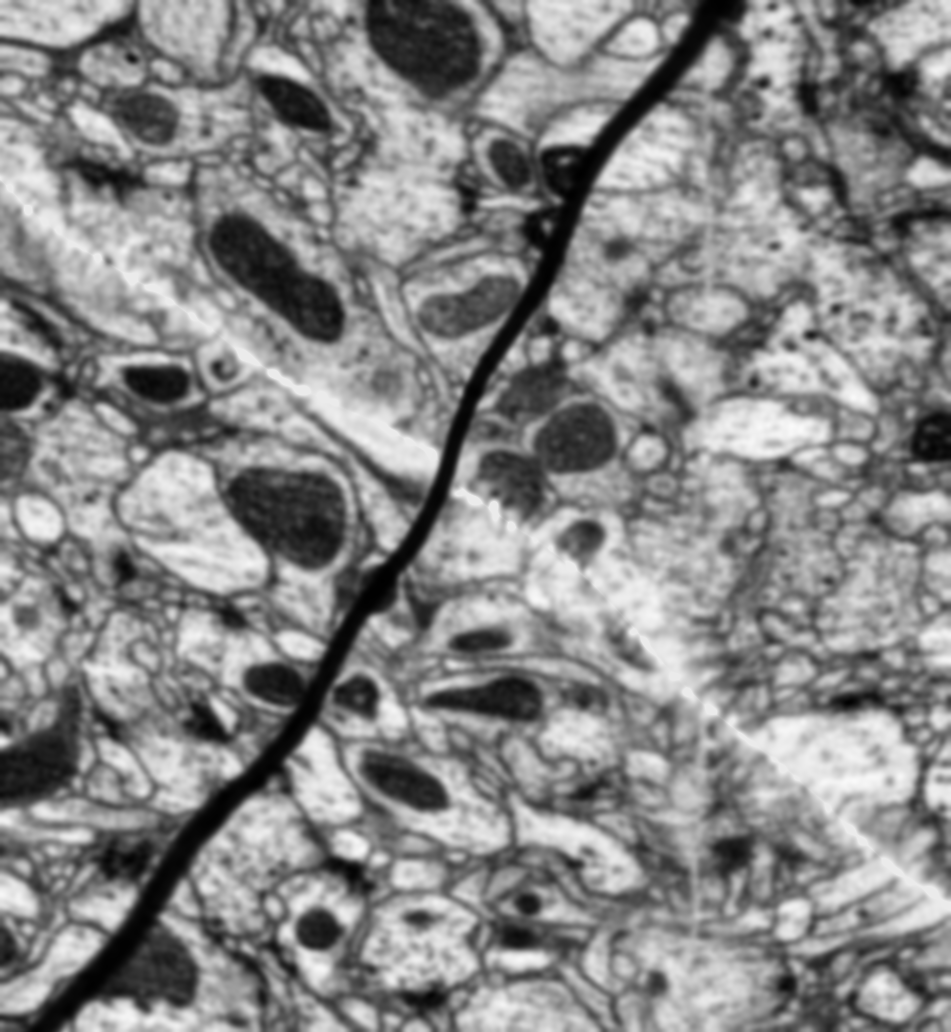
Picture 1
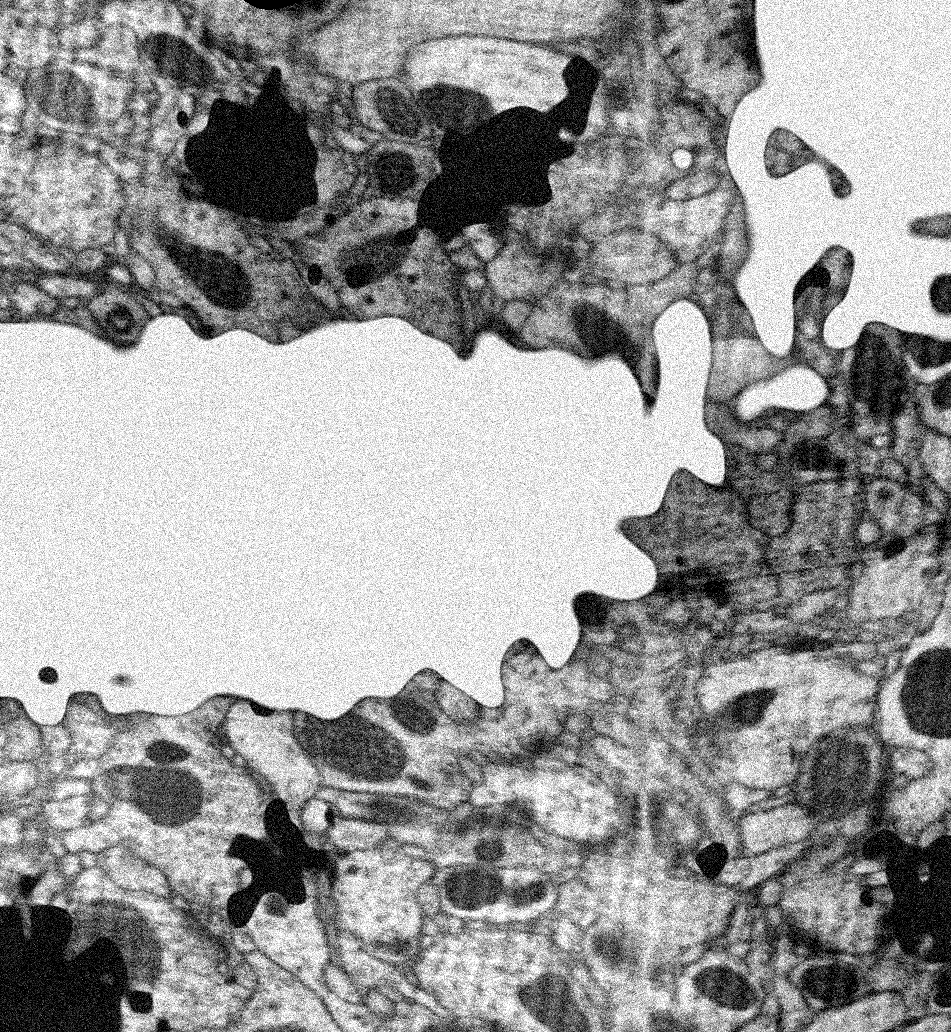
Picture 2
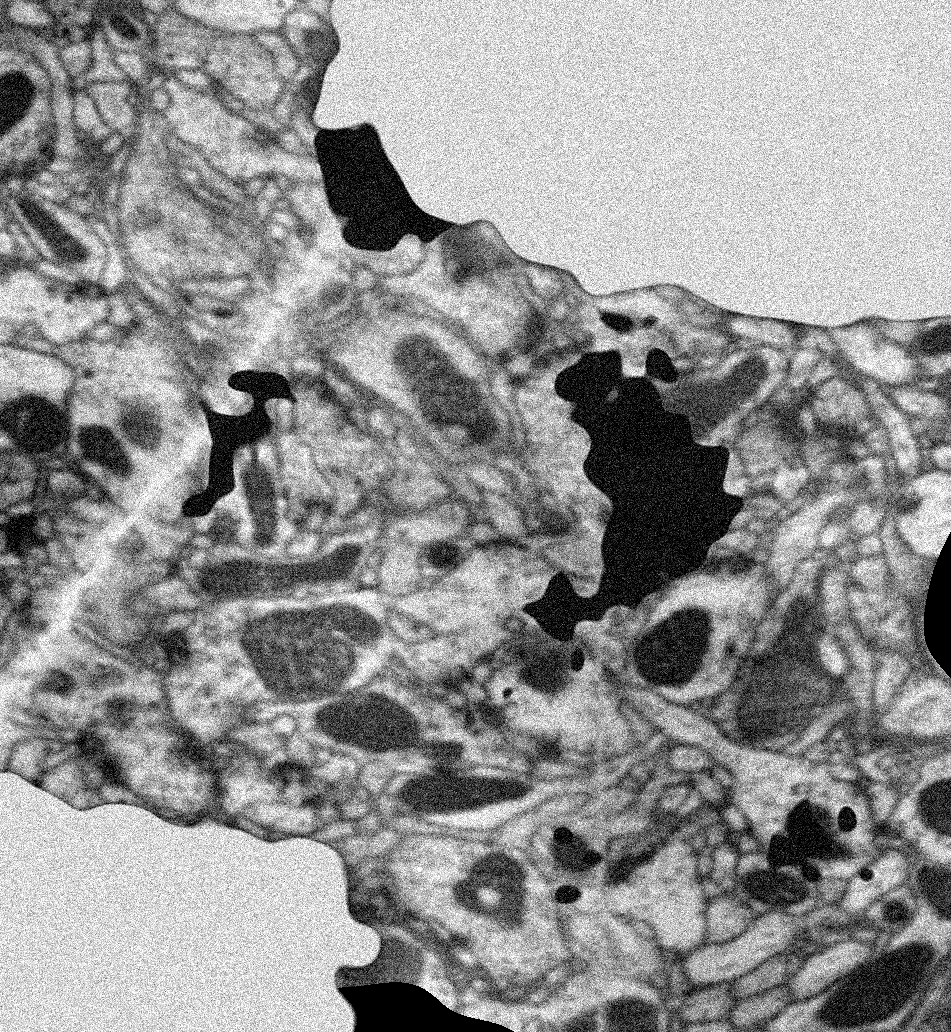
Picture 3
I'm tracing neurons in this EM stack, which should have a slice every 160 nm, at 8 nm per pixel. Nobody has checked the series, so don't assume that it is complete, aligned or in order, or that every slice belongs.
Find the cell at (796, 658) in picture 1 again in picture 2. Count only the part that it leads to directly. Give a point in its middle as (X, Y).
(748, 622)

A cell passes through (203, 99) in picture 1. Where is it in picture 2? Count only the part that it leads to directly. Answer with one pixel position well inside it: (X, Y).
(70, 97)

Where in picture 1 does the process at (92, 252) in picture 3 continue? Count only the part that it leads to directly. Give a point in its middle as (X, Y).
(219, 370)

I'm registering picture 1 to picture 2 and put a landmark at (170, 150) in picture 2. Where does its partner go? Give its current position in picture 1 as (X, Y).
(270, 188)

